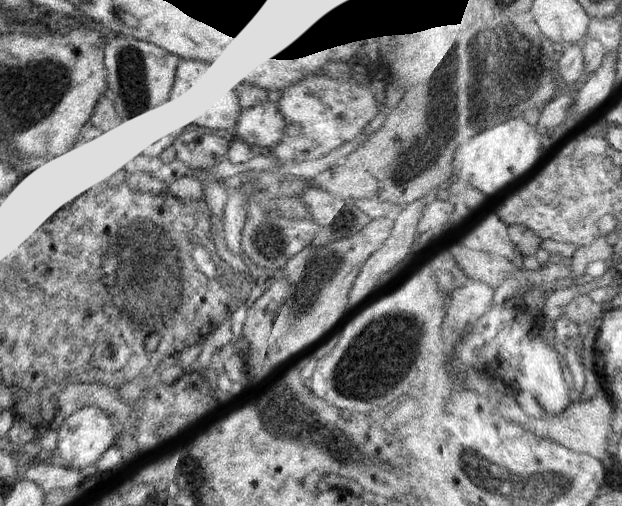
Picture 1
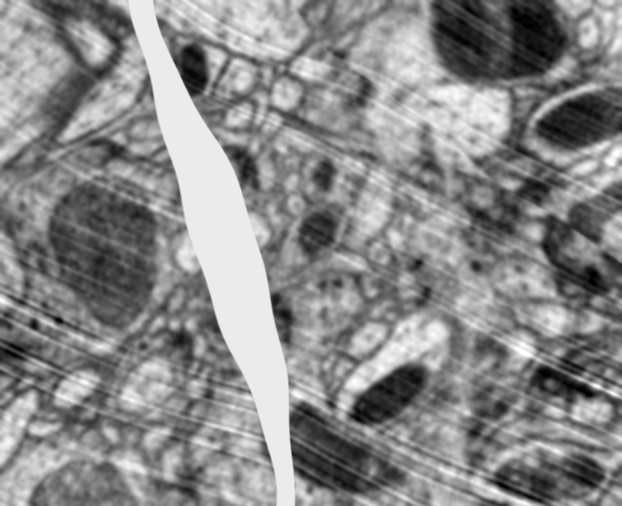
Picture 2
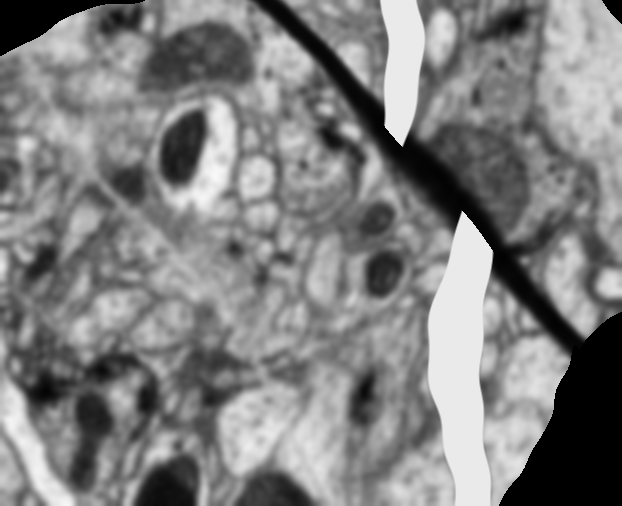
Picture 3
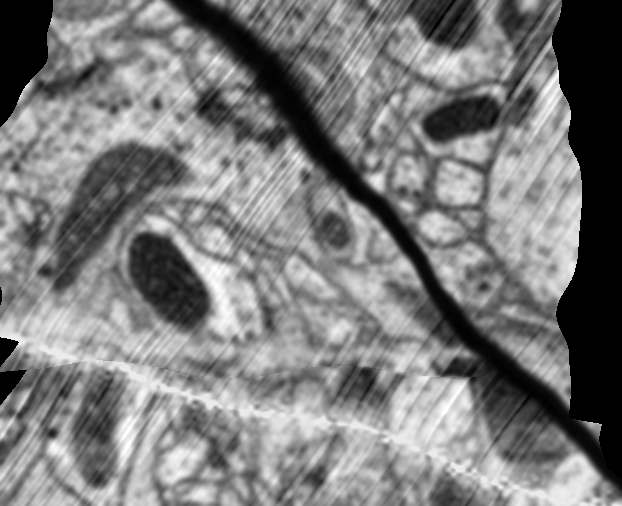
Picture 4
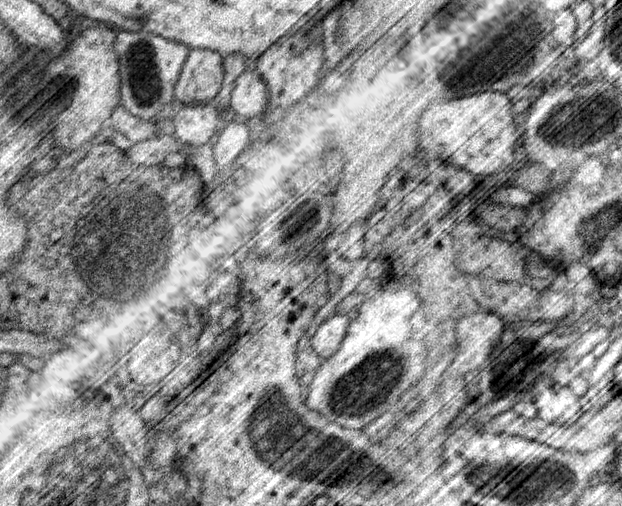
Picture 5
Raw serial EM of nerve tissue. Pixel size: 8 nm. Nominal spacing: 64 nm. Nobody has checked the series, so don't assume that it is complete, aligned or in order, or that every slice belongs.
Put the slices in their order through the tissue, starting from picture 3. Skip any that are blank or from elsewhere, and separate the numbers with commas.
3, 2, 5, 4, 1

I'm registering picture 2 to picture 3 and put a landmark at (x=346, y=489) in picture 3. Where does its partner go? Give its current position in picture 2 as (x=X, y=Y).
(x=396, y=3)

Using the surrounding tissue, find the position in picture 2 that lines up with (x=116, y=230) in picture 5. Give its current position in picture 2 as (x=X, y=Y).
(x=97, y=241)

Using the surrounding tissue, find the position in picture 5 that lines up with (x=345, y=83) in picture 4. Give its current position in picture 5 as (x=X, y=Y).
(x=105, y=197)

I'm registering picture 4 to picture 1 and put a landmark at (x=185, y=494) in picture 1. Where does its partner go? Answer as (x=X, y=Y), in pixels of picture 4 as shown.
(x=52, y=72)

